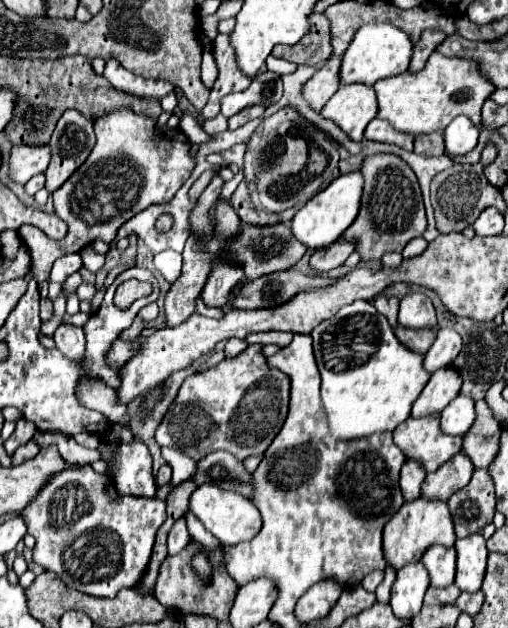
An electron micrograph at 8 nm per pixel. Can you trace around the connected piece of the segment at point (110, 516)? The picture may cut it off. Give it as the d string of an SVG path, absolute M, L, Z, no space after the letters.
M85 465L85 467L81 467L81 469L65 469L65 471L55 473L55 475L41 487L41 491L37 493L37 497L21 511L21 517L23 517L25 525L27 525L27 533L37 539L37 545L33 547L33 561L35 561L37 565L41 565L41 567L47 569L47 571L57 573L57 575L65 581L65 585L67 585L69 589L81 591L81 593L91 595L91 597L113 599L113 597L117 597L117 593L119 593L121 589L135 589L137 583L141 583L141 577L145 575L145 569L147 569L149 559L151 559L151 549L153 549L153 543L155 543L155 533L157 533L157 529L161 527L161 523L165 521L167 515L165 515L165 501L161 501L161 499L157 499L157 497L153 497L153 499L121 497L121 501L119 501L117 505L113 505L113 503L105 497L105 477L103 477L101 473L95 473L89 465Z

